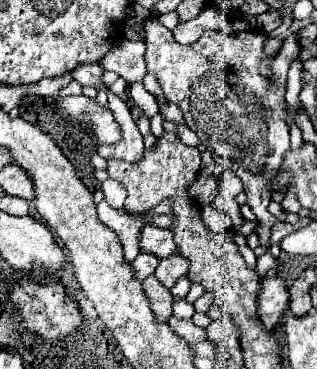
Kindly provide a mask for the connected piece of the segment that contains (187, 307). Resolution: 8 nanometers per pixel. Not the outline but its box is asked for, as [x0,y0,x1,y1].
[173,298,195,318]

